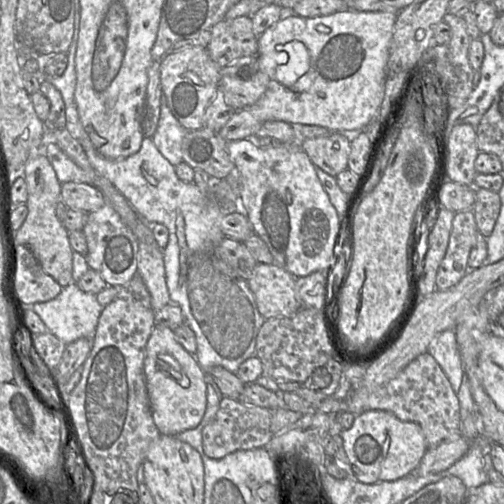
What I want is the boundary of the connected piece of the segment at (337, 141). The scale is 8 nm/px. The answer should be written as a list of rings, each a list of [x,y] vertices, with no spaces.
[[[333,132],[329,136],[305,139],[302,150],[312,163],[331,176],[347,169],[350,139],[347,134]]]

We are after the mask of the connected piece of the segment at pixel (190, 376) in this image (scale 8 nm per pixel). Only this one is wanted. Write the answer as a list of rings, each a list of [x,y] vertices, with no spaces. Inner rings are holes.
[[[155,324],[146,344],[143,370],[153,421],[160,434],[177,435],[197,427],[207,407],[205,372],[195,356],[177,342],[172,329]]]

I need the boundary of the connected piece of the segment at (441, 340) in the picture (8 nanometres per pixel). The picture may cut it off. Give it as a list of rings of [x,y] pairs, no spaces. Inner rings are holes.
[[[448,329],[438,334],[429,344],[427,352],[442,368],[453,391],[457,393],[464,371],[454,329]]]

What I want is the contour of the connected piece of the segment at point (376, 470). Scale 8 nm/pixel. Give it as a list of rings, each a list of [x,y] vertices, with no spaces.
[[[383,410],[356,415],[352,426],[342,430],[340,437],[348,458],[347,477],[366,484],[393,481],[413,473],[427,450],[423,431],[417,423],[402,421]]]

